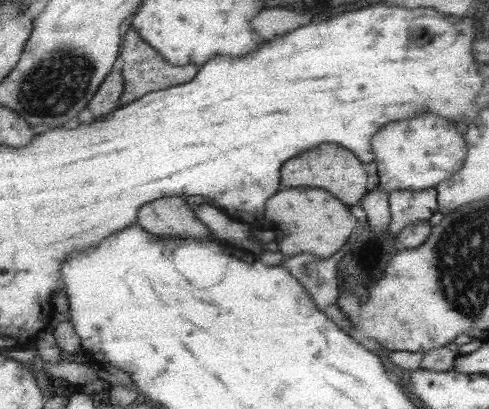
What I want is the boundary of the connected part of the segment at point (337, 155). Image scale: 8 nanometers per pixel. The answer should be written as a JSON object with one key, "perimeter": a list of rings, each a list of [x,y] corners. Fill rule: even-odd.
{"perimeter":[[[327,145],[327,147],[319,147],[319,151],[307,151],[307,155],[299,155],[295,159],[289,159],[283,165],[283,185],[287,187],[323,187],[327,191],[331,191],[333,195],[339,195],[339,199],[343,199],[343,203],[347,205],[357,205],[365,193],[369,191],[369,175],[366,169],[363,169],[361,161],[347,151],[345,147],[339,145]]]}

